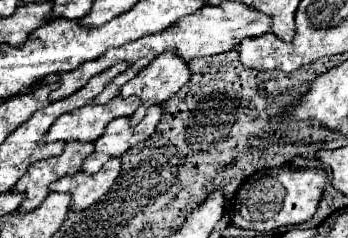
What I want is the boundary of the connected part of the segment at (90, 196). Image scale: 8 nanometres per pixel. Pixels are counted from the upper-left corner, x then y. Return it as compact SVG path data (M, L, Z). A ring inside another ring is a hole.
M111 158L95 174L87 174L81 170L77 174L63 176L63 178L55 180L55 184L51 184L49 188L53 192L69 192L73 196L71 208L73 210L85 210L93 202L97 202L113 186L119 172L121 172L121 158Z

